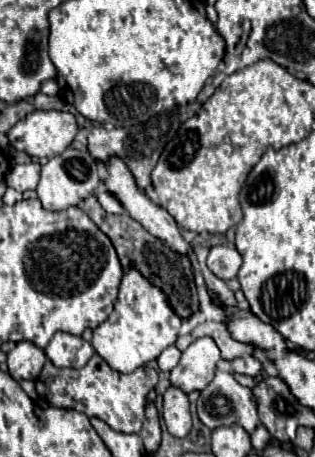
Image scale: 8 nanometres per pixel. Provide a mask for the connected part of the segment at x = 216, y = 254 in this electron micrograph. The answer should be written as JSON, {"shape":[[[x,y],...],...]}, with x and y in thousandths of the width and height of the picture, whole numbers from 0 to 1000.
{"shape":[[[686,536],[667,545],[660,584],[692,611],[724,615],[756,602],[756,593],[768,584],[768,562],[749,545],[730,545],[717,536]]]}

